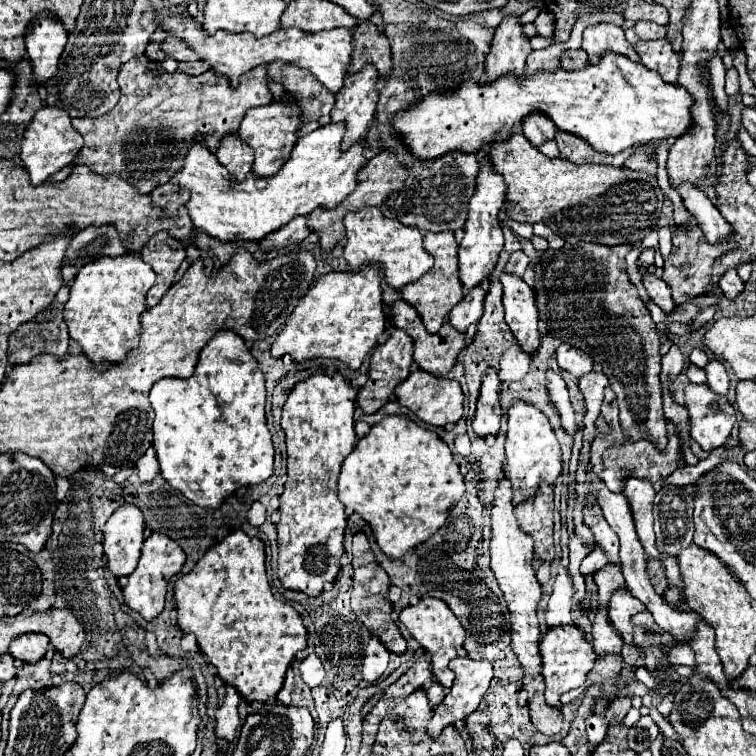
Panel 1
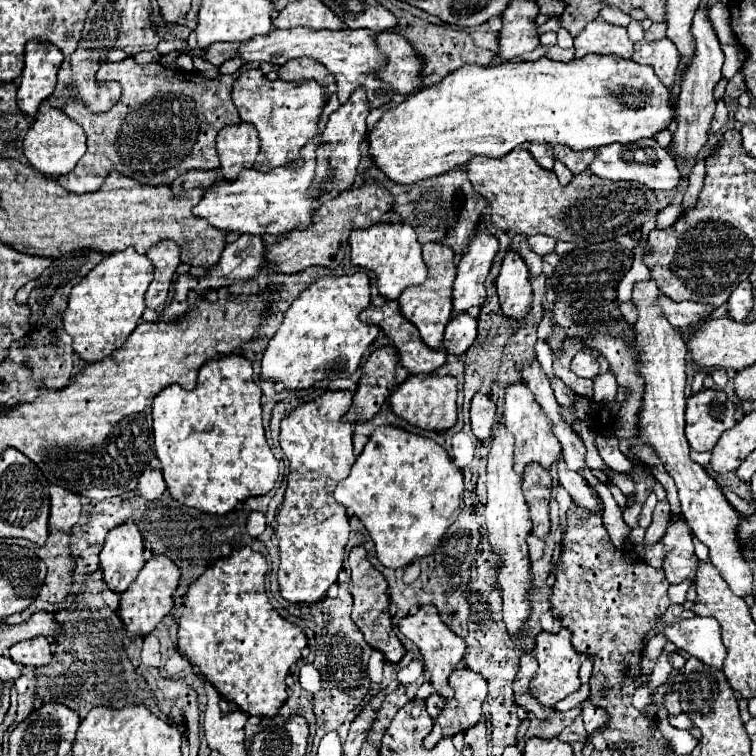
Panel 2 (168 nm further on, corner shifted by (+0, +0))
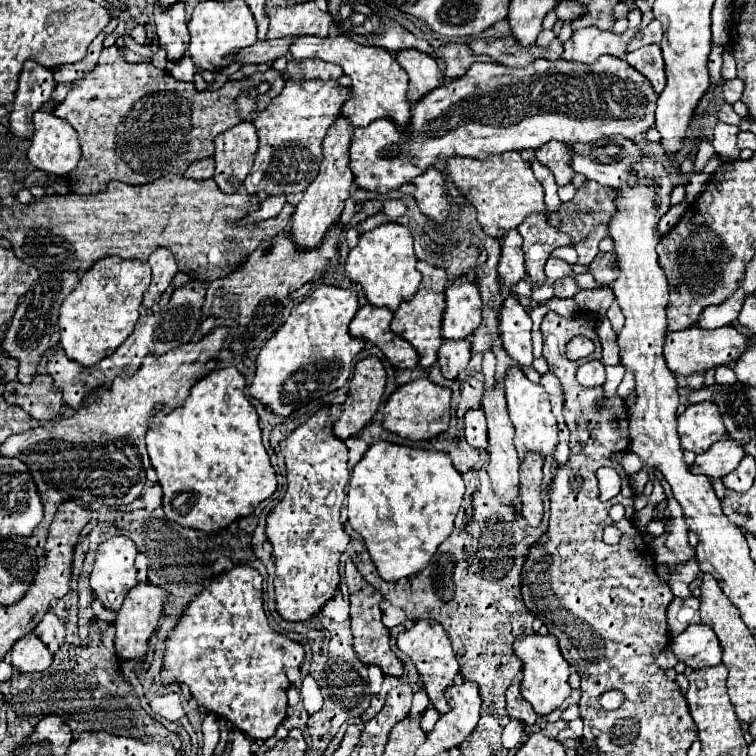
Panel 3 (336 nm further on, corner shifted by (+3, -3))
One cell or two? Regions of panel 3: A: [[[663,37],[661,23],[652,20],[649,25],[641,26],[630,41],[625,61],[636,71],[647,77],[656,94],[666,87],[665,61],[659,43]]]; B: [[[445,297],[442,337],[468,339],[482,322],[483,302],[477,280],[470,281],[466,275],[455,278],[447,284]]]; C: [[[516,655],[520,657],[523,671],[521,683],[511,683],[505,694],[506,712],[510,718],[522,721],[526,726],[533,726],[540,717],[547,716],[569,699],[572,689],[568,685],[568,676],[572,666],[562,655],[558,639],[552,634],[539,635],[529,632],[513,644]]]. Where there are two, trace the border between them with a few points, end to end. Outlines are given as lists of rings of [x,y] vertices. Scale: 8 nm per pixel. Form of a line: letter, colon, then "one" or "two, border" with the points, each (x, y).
A: two, border (658, 44), (648, 43), (629, 52)
B: one
C: two, border (521, 683), (519, 685), (521, 695), (540, 716)

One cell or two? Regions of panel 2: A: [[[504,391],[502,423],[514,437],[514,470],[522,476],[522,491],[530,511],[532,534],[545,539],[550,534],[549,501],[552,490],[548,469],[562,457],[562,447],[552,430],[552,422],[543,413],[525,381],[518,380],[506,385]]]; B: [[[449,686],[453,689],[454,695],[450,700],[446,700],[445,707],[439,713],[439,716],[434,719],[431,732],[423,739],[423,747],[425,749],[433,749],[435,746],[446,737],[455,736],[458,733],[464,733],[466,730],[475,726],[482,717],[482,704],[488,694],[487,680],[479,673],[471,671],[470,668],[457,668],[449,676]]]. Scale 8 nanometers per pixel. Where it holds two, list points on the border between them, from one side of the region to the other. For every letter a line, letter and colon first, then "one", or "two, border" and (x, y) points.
A: two, border (547, 469), (535, 462), (530, 462), (525, 467), (522, 475)
B: one

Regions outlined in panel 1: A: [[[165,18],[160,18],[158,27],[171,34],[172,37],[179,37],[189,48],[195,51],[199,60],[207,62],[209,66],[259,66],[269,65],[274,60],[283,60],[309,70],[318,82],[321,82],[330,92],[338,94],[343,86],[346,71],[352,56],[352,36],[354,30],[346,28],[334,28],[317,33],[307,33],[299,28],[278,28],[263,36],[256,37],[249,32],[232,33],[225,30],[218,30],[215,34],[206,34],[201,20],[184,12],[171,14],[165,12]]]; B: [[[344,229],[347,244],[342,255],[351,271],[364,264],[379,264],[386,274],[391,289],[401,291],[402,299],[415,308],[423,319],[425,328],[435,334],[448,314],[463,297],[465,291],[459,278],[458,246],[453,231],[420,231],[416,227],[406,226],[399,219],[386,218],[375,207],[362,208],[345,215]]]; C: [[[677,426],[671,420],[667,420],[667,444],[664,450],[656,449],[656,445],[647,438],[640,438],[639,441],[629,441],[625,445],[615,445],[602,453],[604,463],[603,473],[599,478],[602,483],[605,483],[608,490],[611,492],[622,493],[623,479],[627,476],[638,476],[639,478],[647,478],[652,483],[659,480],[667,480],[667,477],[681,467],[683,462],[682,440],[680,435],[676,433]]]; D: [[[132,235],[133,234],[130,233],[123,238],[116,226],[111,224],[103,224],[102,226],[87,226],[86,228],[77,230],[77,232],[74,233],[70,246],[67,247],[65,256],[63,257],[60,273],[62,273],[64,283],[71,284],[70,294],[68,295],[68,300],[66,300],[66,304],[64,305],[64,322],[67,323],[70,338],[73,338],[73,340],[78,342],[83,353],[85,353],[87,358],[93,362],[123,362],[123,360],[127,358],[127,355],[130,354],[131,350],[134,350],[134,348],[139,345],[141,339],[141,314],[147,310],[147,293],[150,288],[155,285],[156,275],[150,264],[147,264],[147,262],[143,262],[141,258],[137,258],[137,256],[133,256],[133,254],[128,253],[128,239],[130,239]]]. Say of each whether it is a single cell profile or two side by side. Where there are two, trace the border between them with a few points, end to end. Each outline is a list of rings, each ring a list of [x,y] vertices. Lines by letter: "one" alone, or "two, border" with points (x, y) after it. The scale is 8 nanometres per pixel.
A: one
B: two, border (423, 232), (422, 246), (433, 259), (433, 264), (415, 281), (410, 281), (399, 289)
C: one
D: two, border (127, 253), (98, 257), (88, 261), (78, 270), (71, 283)

